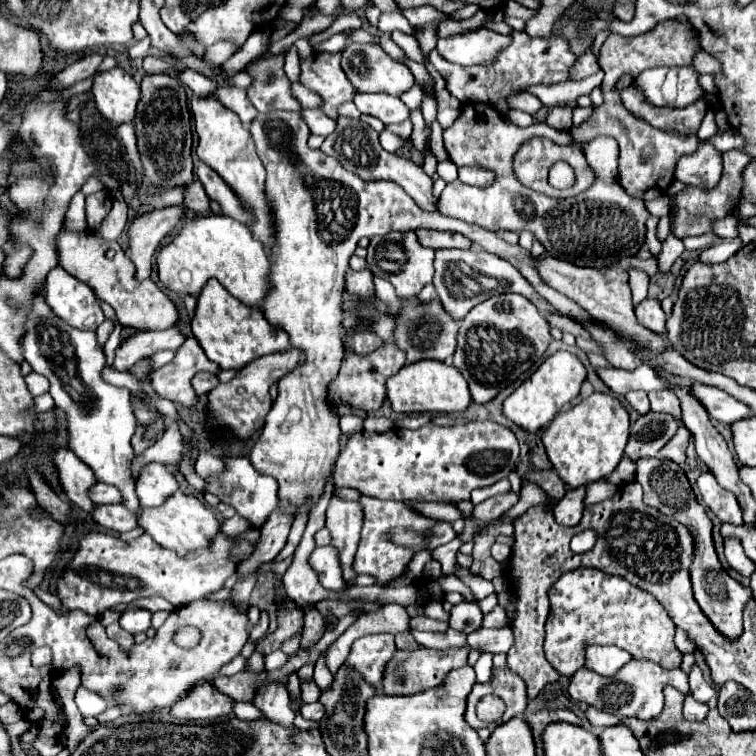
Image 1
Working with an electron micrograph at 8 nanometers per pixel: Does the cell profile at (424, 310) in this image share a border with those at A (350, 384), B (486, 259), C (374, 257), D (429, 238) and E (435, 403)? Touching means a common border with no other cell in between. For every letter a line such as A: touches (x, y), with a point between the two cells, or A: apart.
A: touches (393, 339)
B: touches (446, 310)
C: touches (408, 298)
D: apart
E: touches (429, 359)

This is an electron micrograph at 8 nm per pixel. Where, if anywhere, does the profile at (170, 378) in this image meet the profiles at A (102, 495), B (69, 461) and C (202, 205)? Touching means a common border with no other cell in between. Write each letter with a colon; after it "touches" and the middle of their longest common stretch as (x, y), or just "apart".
A: apart
B: apart
C: apart

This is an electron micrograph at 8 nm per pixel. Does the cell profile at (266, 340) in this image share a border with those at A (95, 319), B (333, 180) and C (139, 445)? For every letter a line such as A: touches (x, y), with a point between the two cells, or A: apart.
A: apart
B: touches (276, 326)
C: apart

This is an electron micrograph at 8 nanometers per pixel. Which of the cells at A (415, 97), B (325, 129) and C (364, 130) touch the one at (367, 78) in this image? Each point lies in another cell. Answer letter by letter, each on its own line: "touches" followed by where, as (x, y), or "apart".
A: touches (406, 90)
B: apart
C: apart

